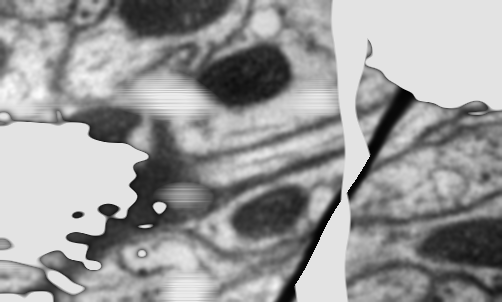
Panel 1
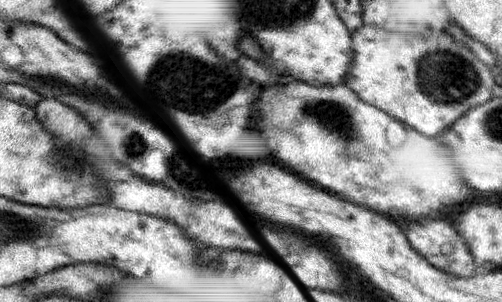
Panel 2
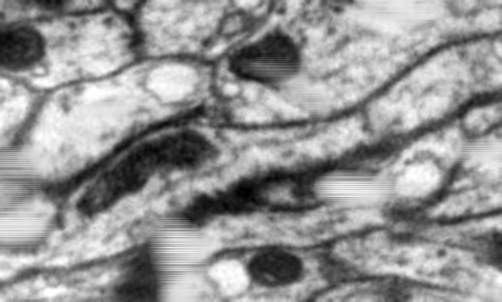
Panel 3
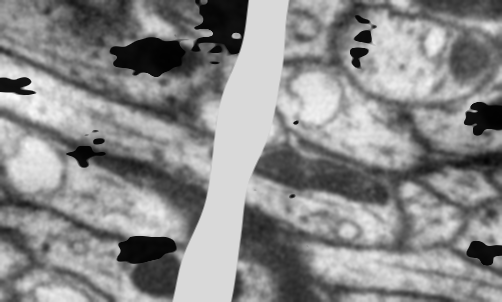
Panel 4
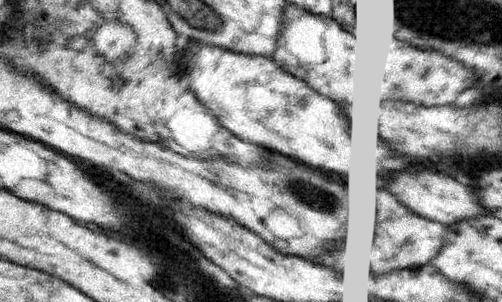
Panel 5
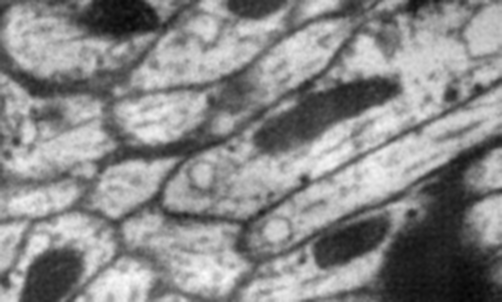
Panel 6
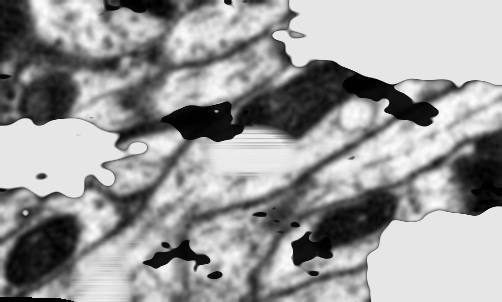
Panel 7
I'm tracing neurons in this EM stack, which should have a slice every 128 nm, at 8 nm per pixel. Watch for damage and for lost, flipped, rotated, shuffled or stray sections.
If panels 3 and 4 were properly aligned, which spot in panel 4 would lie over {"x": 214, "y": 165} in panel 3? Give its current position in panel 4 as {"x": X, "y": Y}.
{"x": 272, "y": 175}

